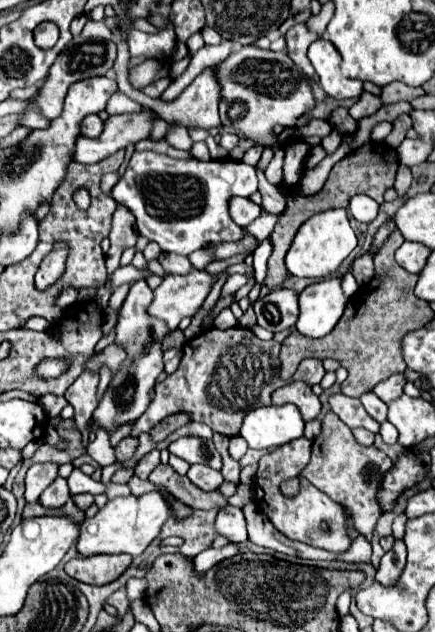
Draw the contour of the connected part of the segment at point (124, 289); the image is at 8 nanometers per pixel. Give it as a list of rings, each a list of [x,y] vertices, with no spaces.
[[[123,284],[116,288],[108,302],[108,306],[113,308],[117,314],[119,314],[119,310],[129,292],[130,285]]]

